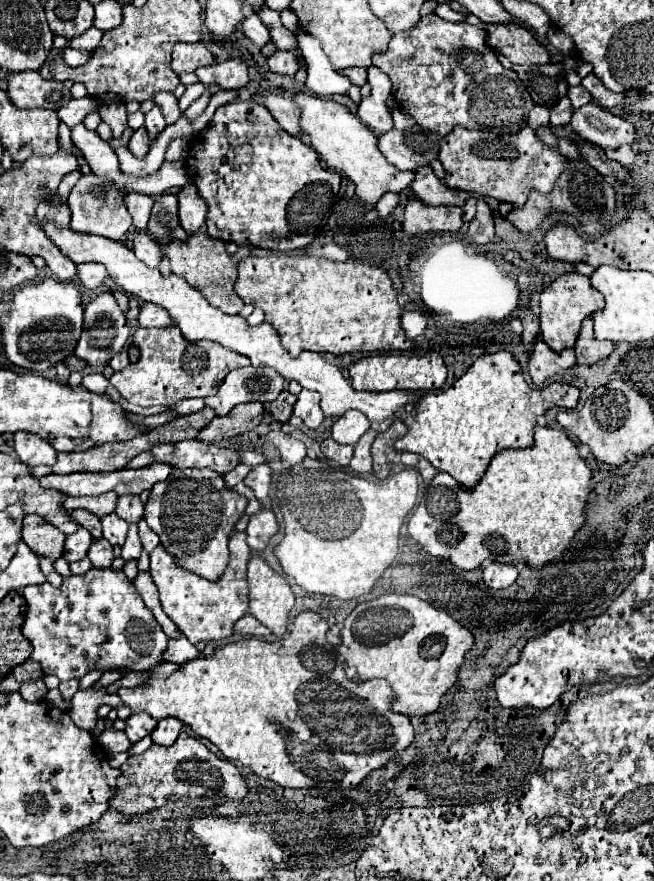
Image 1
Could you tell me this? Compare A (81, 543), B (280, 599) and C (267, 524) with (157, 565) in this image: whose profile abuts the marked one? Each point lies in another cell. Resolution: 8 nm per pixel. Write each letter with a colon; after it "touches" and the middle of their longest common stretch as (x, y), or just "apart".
A: apart
B: touches (247, 583)
C: touches (246, 540)

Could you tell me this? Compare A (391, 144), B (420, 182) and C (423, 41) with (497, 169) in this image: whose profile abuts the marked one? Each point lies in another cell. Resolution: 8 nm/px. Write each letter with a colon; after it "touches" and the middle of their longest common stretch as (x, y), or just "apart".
A: touches (439, 147)
B: touches (447, 185)
C: touches (484, 130)

